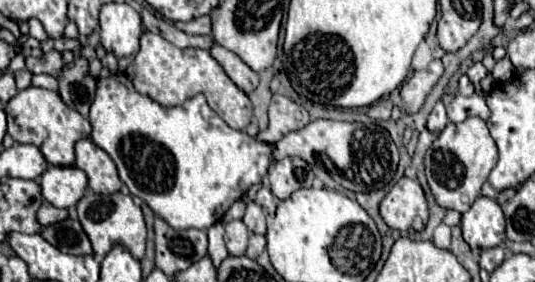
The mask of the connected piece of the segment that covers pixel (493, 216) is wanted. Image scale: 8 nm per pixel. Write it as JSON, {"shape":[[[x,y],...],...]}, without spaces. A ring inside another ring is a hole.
{"shape":[[[483,195],[475,199],[469,211],[463,213],[461,229],[471,249],[497,247],[505,239],[505,217],[499,203]]]}

